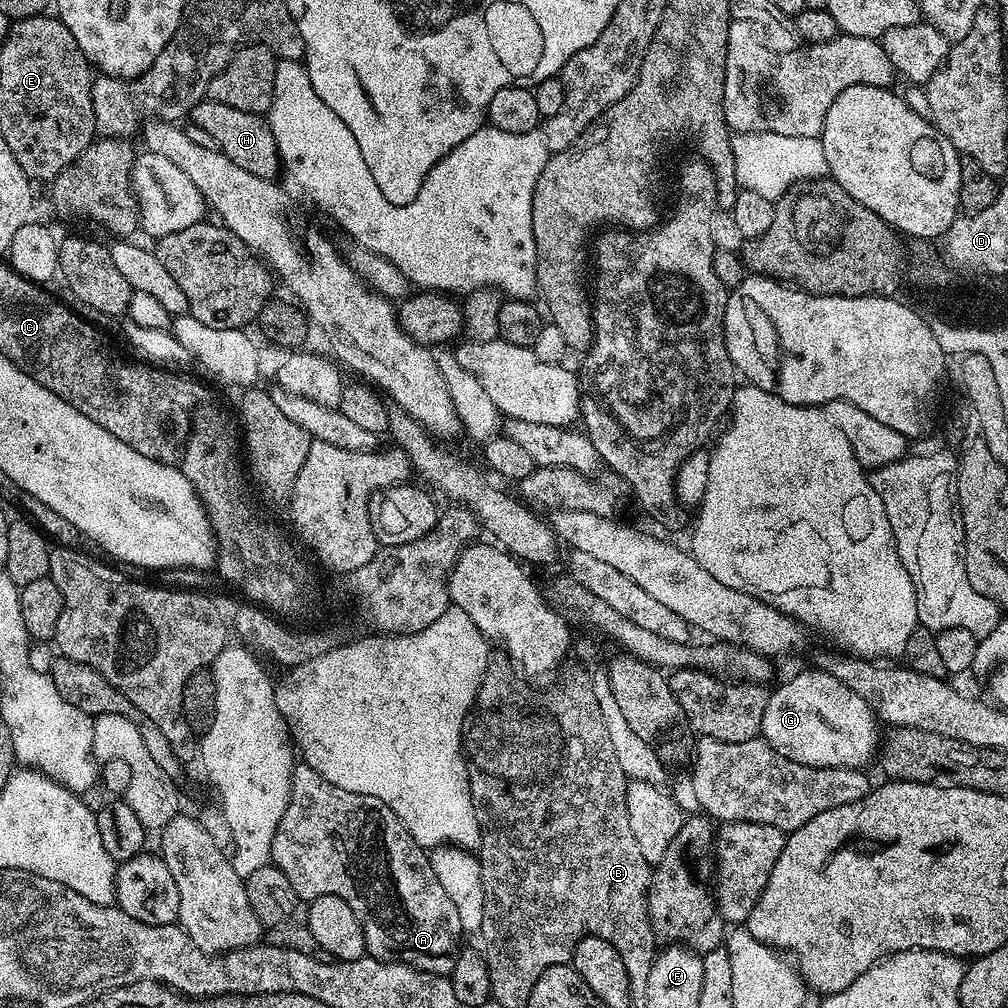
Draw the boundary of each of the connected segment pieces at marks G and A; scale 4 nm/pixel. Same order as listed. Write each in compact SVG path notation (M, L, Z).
M822 670L816 672L800 672L797 676L789 678L785 684L780 684L771 689L766 702L766 714L762 714L762 726L760 736L773 748L782 758L790 758L790 762L798 762L802 766L811 768L858 768L867 769L868 763L873 763L878 752L878 741L881 739L881 729L878 727L876 716L850 690L850 686L842 686L838 678L826 674Z
M303 762L297 763L292 770L292 789L286 806L286 814L282 814L282 820L278 822L278 828L274 834L271 863L280 868L282 874L286 874L286 878L290 878L290 886L294 886L294 890L303 900L311 902L320 896L342 898L342 902L346 902L346 906L350 906L350 910L354 910L354 918L358 918L358 922L362 926L367 955L373 956L375 960L393 960L399 964L409 964L411 968L417 968L423 972L451 977L458 945L461 943L459 940L462 939L458 910L454 910L454 902L450 902L446 890L442 890L442 882L438 882L438 878L434 874L429 853L417 846L404 823L398 818L398 814L394 814L394 810L390 810L390 806L386 806L386 802L382 802L378 798L370 798L370 794L354 794L350 790L342 790L338 786L326 782L326 778L322 778L318 774L318 770L314 770L310 765Z

